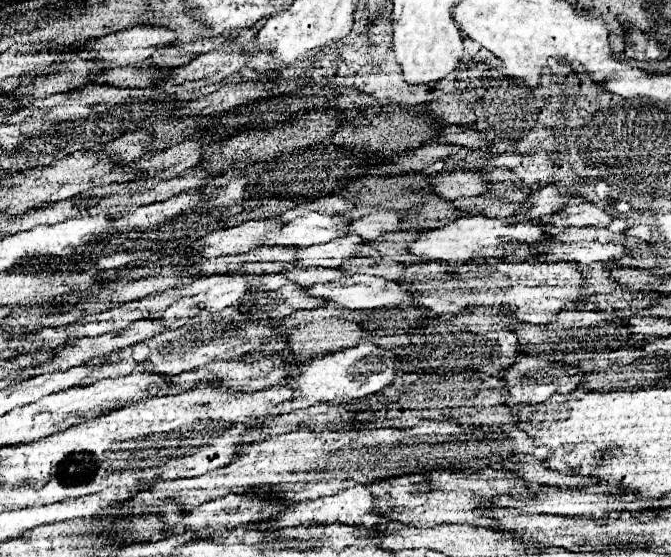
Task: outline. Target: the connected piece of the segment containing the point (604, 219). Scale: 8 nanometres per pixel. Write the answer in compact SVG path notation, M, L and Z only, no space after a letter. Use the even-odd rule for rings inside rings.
M581 200L581 202L569 202L559 212L545 216L539 220L545 232L549 232L553 226L609 226L611 216L603 210L599 210L595 204Z

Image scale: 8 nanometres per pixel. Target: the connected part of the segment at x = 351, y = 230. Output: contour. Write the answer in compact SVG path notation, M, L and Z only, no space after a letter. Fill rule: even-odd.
M387 210L373 212L373 214L367 214L363 218L351 220L347 226L347 234L357 234L365 242L373 242L383 232L397 230L399 222L401 222L401 212L387 212Z

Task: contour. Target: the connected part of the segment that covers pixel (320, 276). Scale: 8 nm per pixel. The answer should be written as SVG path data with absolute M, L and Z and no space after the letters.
M301 268L299 270L299 286L313 286L317 282L329 282L345 276L343 270L337 268Z

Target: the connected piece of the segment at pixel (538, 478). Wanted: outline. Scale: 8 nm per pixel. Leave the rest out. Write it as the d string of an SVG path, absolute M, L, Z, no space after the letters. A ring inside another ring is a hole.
M536 450L533 454L518 454L512 451L509 458L501 464L493 464L493 470L511 470L517 478L533 484L549 484L559 488L579 488L595 484L595 480L581 480L581 476L567 476L561 472L549 472L545 468L545 457L539 457Z

